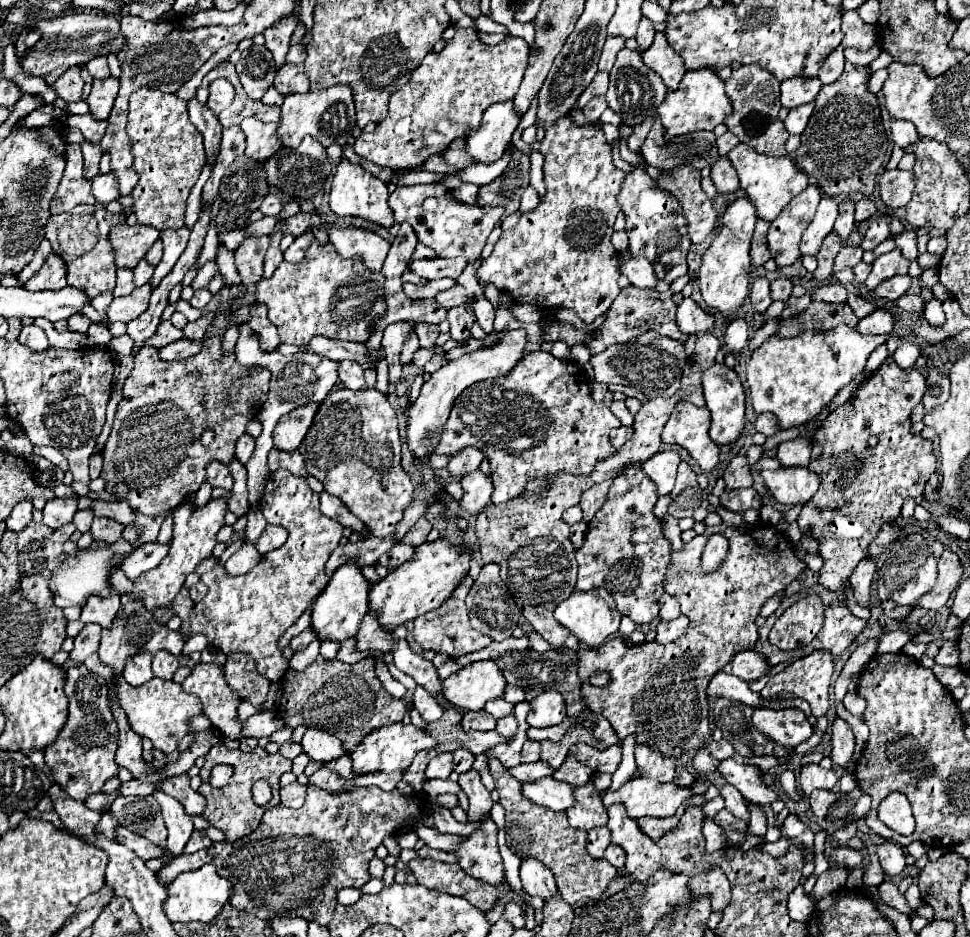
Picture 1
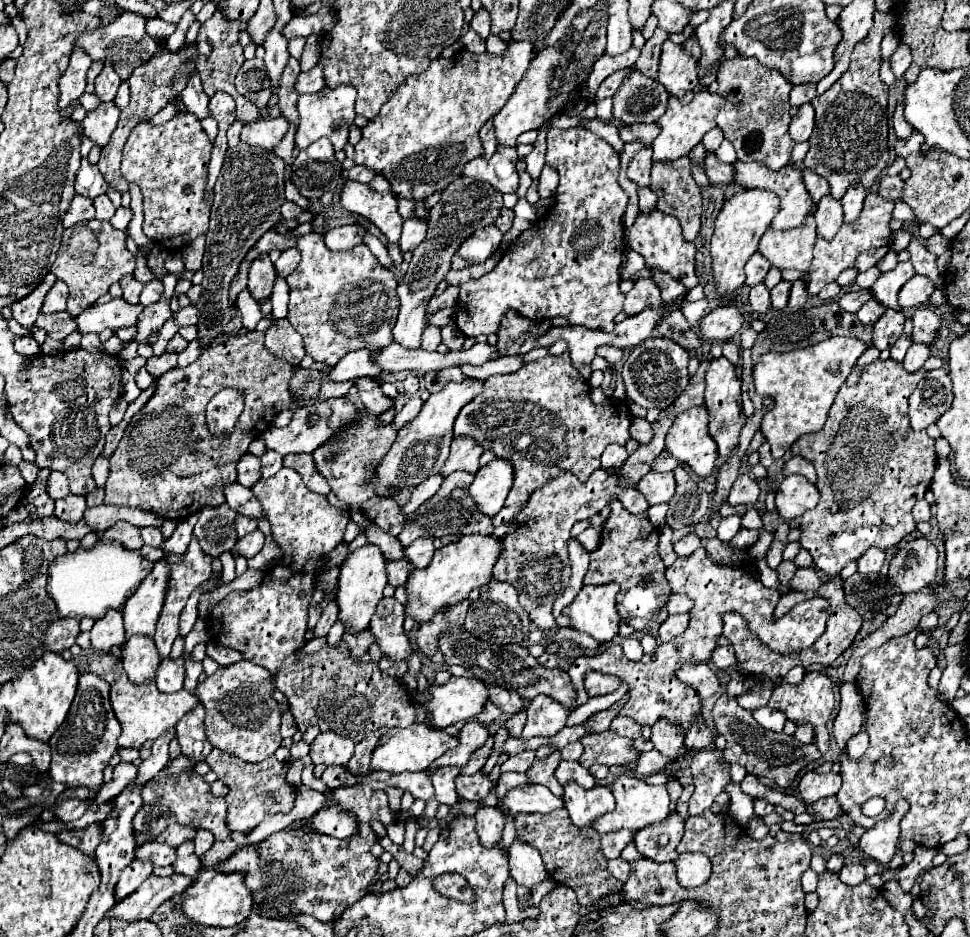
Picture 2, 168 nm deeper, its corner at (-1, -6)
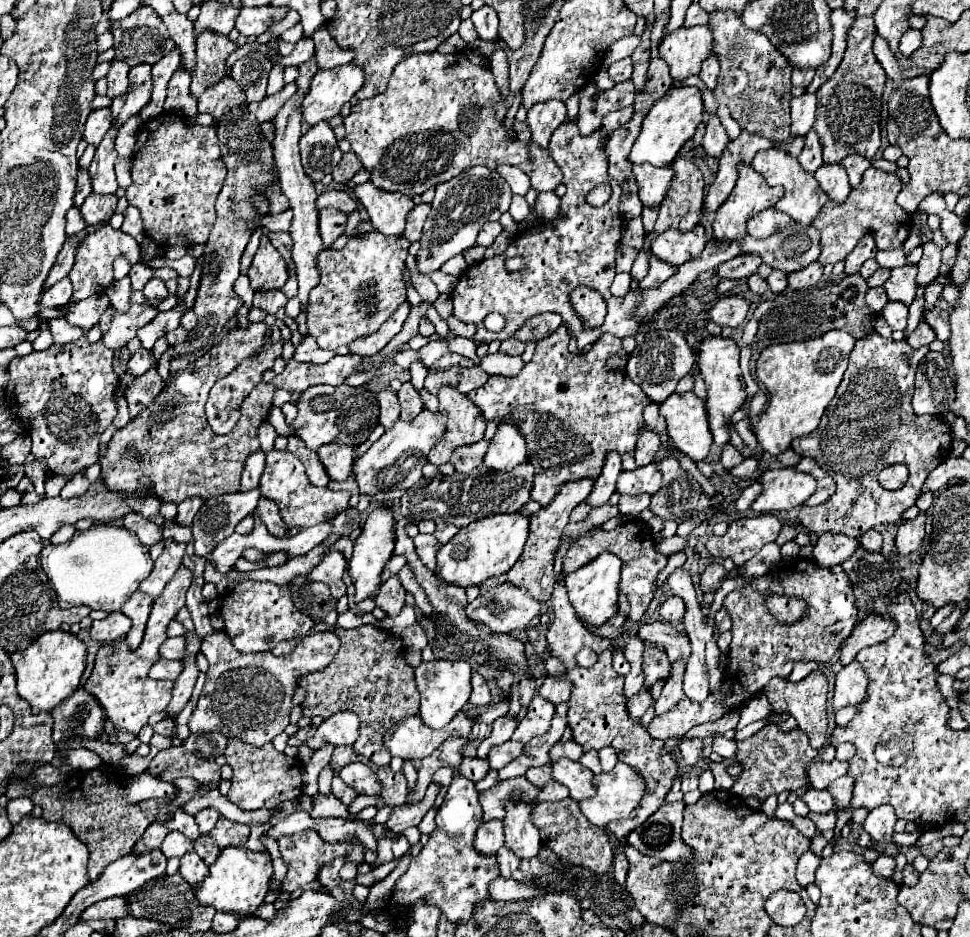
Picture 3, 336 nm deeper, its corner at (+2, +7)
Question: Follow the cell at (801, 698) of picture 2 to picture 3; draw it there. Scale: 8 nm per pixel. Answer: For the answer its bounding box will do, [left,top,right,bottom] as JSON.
[763,670,829,750]

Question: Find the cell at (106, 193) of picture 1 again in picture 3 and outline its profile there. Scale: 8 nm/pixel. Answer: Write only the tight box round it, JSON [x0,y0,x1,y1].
[81,194,117,224]

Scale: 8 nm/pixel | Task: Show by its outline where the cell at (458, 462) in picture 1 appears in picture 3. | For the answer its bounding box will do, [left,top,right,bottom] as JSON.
[429,386,485,464]

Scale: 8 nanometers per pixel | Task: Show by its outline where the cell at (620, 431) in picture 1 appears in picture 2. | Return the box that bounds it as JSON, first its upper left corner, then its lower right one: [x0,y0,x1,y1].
[602,443,628,471]

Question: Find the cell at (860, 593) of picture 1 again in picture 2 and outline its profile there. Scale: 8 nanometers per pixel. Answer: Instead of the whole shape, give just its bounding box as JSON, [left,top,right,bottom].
[858,547,884,575]

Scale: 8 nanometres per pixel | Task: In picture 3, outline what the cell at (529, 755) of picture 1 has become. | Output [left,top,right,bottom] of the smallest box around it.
[489,740,523,770]

